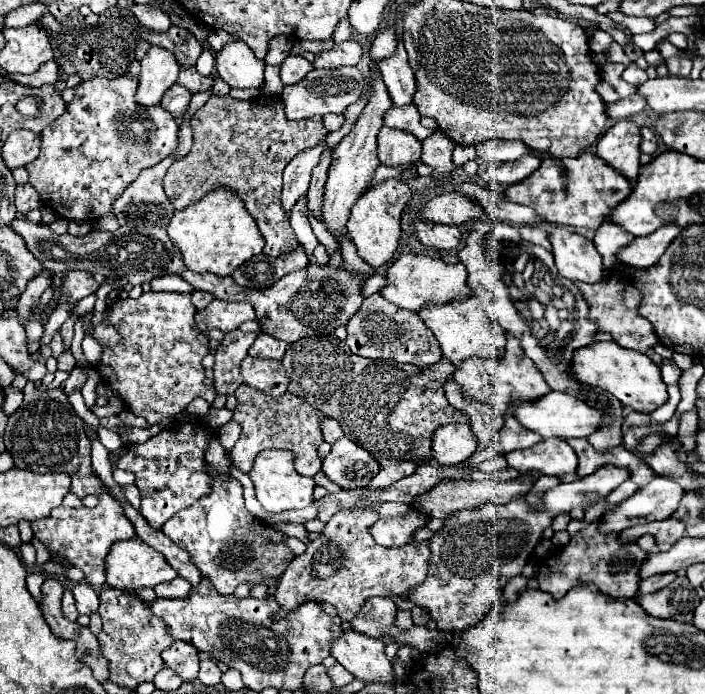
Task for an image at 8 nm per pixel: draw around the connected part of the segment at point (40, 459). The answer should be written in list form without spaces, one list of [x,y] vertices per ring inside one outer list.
[[[35,384],[23,388],[21,406],[9,416],[5,428],[5,448],[11,452],[17,468],[27,468],[31,472],[65,472],[71,476],[71,492],[79,498],[87,494],[109,492],[103,488],[101,480],[91,468],[91,442],[83,430],[83,420],[75,414],[63,390],[43,388],[37,390]]]

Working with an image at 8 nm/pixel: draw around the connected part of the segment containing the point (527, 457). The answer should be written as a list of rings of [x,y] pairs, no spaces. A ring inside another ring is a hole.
[[[547,438],[531,448],[507,452],[507,466],[519,470],[521,474],[537,470],[549,476],[563,476],[577,470],[577,456],[565,440]]]

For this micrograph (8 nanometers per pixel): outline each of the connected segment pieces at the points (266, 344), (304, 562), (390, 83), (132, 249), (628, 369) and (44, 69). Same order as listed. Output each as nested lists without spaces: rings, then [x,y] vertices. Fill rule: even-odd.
[[[259,334],[255,338],[255,344],[251,346],[249,354],[255,358],[273,358],[273,360],[281,360],[285,354],[287,342],[281,342],[269,334]]]
[[[373,508],[337,512],[323,528],[317,540],[307,544],[301,556],[295,556],[287,566],[275,598],[283,612],[291,612],[299,604],[313,600],[325,600],[337,608],[341,620],[351,622],[351,618],[361,610],[361,606],[371,596],[399,596],[405,598],[427,578],[429,566],[429,542],[419,540],[405,544],[401,548],[385,548],[373,540],[369,528],[379,520],[379,512]]]
[[[401,42],[397,44],[397,50],[393,56],[383,58],[379,62],[379,72],[393,104],[395,106],[411,104],[413,92],[415,92],[415,78],[413,78],[411,66],[407,64],[407,52]]]
[[[17,214],[15,220],[11,222],[11,228],[25,240],[27,250],[31,250],[31,254],[49,272],[69,272],[71,268],[73,270],[87,270],[91,274],[101,274],[105,278],[123,278],[123,280],[127,280],[133,286],[141,286],[143,282],[149,282],[153,278],[159,278],[159,276],[165,276],[165,274],[181,274],[185,270],[183,260],[181,258],[173,258],[175,246],[171,244],[165,228],[141,228],[141,230],[135,230],[135,228],[123,226],[123,228],[119,228],[119,232],[109,232],[109,234],[107,232],[91,232],[85,238],[77,238],[77,236],[71,236],[71,234],[59,236],[45,222],[33,224],[33,222],[29,222],[25,218],[25,214]]]
[[[595,342],[593,346],[579,348],[573,356],[571,374],[589,386],[599,386],[611,392],[623,406],[631,406],[635,412],[651,414],[655,408],[669,400],[667,384],[661,380],[661,370],[649,356],[623,348],[617,342]]]
[[[49,60],[47,64],[43,64],[39,68],[39,72],[31,74],[31,76],[23,76],[23,74],[13,74],[11,78],[19,84],[27,84],[27,86],[41,86],[41,84],[53,84],[59,76],[59,68],[55,60]]]

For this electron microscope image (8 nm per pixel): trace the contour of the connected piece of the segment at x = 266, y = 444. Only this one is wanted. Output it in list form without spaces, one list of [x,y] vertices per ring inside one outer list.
[[[241,384],[235,390],[235,396],[237,396],[237,408],[233,410],[233,420],[237,420],[243,426],[241,438],[231,450],[231,458],[237,464],[237,468],[249,472],[253,468],[255,456],[261,450],[283,448],[295,452],[297,456],[295,466],[303,476],[315,476],[321,470],[321,458],[317,454],[317,448],[323,444],[321,420],[325,418],[325,414],[321,410],[317,410],[307,400],[291,392],[285,392],[279,398],[271,398],[247,384]]]

